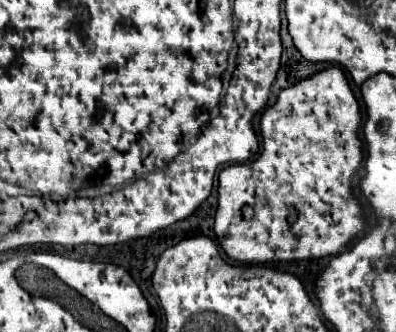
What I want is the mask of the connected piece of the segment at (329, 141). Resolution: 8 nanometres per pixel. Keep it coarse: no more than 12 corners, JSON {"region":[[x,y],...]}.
{"region":[[339,66],[281,90],[257,158],[219,174],[243,264],[365,230],[359,102]]}

